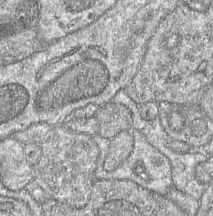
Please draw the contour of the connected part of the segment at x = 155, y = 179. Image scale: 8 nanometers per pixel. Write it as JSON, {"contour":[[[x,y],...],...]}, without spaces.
{"contour":[[[130,130],[133,135],[134,146],[129,157],[115,170],[106,171],[104,169],[104,161],[109,151],[110,140],[100,135],[92,136],[93,140],[99,148],[99,156],[96,163],[96,170],[94,173],[95,179],[99,180],[131,180],[138,185],[146,188],[152,192],[161,195],[167,195],[170,188],[173,186],[171,163],[169,159],[162,154],[159,150],[153,147],[146,139],[146,137],[138,130]]]}

